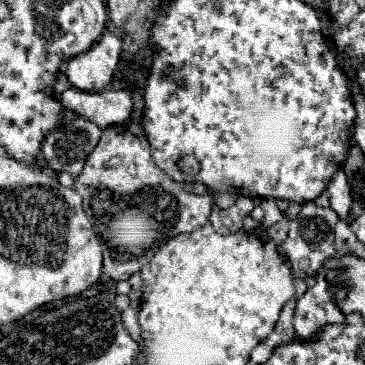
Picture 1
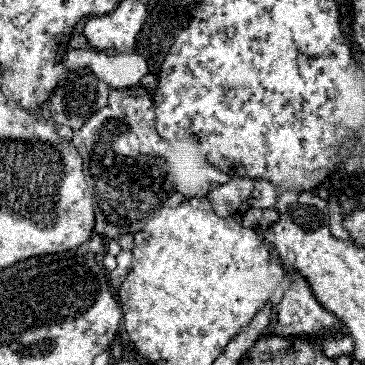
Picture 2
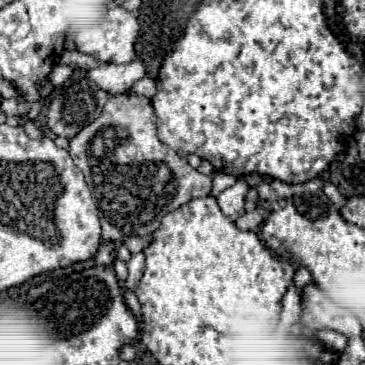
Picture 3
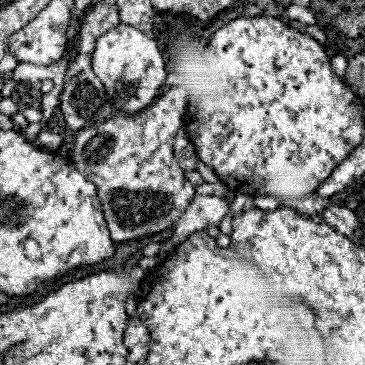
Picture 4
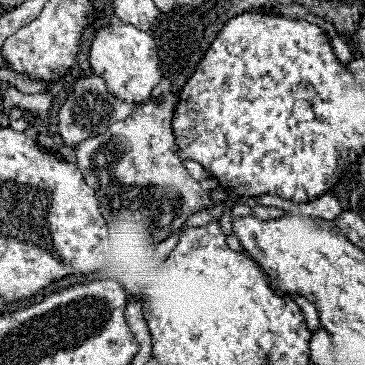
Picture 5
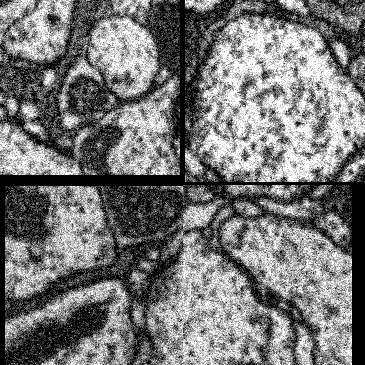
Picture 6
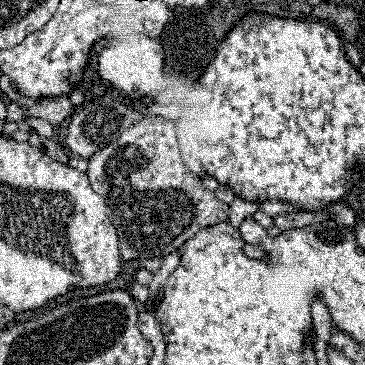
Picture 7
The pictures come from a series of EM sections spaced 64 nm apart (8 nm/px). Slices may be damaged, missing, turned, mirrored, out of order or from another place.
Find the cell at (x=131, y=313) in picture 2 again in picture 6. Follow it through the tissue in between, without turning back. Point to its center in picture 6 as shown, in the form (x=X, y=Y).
(x=200, y=334)

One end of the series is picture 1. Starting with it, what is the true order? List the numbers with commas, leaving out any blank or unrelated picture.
1, 2, 3, 7, 5, 6, 4

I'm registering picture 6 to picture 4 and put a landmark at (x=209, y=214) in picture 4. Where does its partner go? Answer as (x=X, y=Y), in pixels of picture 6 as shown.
(x=195, y=216)

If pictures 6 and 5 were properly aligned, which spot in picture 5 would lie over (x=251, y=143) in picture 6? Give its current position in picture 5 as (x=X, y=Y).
(x=249, y=144)

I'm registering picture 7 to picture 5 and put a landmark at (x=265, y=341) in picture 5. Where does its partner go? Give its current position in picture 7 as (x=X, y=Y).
(x=277, y=347)

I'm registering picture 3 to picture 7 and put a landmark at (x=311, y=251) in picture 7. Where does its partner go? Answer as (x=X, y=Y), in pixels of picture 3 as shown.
(x=292, y=222)

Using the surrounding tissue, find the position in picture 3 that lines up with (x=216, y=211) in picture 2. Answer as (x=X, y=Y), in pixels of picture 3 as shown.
(x=221, y=212)

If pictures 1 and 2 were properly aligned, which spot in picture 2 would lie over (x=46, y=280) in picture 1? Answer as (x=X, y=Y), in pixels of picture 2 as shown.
(x=36, y=235)

